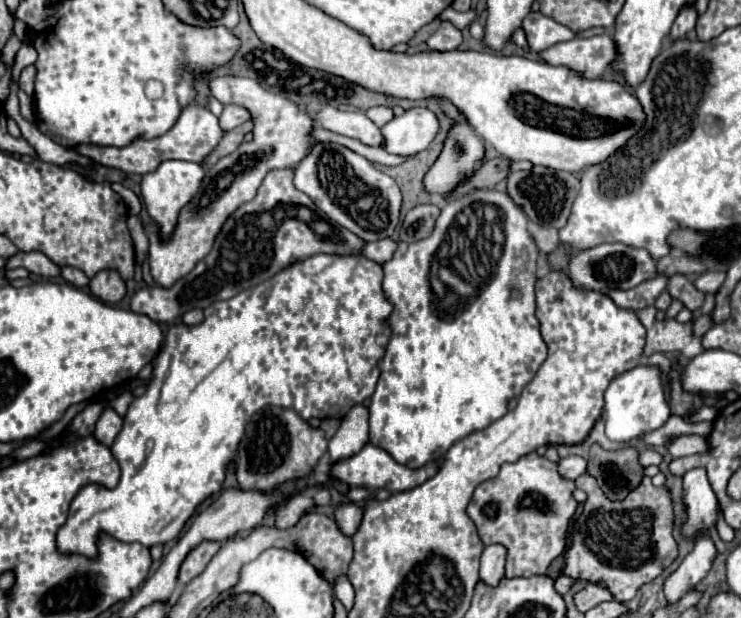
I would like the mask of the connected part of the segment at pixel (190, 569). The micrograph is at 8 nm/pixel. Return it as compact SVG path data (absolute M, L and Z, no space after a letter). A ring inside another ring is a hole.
M202 541L194 551L190 551L190 555L184 559L182 567L180 567L180 575L178 575L178 587L182 589L186 583L190 583L196 575L200 575L206 567L206 563L218 553L220 543L216 541Z

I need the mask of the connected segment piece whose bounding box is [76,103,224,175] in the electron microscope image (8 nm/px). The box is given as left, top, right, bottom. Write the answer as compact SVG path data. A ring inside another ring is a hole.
M190 103L188 107L182 109L182 115L178 117L176 125L160 137L154 137L154 139L138 137L130 145L120 147L120 149L118 147L78 147L76 151L82 155L88 155L90 159L94 159L100 165L114 167L124 173L144 175L144 173L154 171L154 167L158 167L158 163L162 163L162 159L186 159L186 161L202 163L214 151L214 147L220 143L222 135L224 135L224 131L218 125L218 117L212 115L206 107Z

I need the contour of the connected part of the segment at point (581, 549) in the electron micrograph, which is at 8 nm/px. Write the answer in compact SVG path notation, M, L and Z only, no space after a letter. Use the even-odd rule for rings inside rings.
M590 475L578 477L576 487L588 493L588 501L572 525L572 545L566 551L564 575L592 583L602 581L614 599L630 601L644 583L656 579L678 557L678 543L672 535L672 497L666 487L654 487L650 477L642 479L642 487L626 503L608 501Z

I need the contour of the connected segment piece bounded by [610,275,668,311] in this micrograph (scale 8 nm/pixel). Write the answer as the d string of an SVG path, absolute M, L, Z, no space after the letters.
M656 275L654 279L648 279L646 283L640 283L630 291L610 291L610 297L614 303L618 303L618 307L638 311L646 305L654 305L656 297L666 289L666 283L668 283L666 277Z

